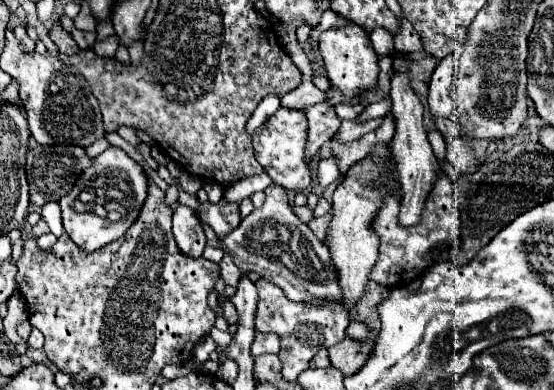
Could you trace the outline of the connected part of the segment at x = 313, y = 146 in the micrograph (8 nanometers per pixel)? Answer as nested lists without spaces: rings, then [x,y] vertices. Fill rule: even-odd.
[[[310,105],[302,109],[308,119],[308,143],[306,143],[306,155],[308,163],[312,163],[314,155],[322,147],[324,141],[332,139],[340,129],[340,119],[332,105]]]

